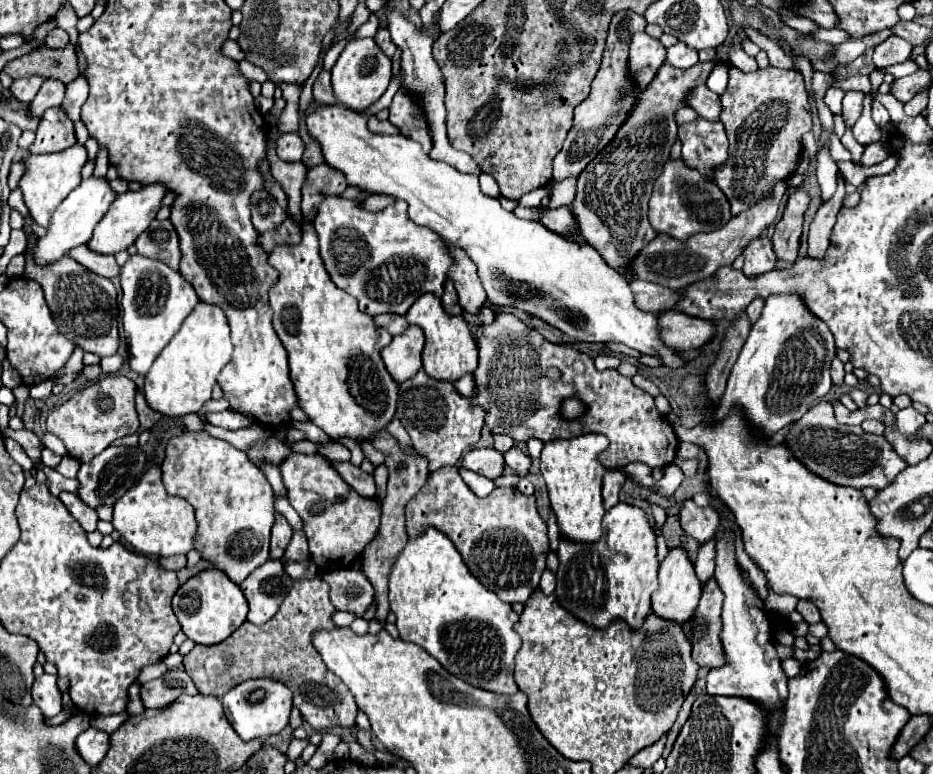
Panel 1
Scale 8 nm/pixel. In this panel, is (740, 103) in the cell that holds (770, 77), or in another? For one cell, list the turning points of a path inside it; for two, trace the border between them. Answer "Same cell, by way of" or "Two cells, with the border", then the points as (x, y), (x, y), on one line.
Same cell, by way of (739, 99)

